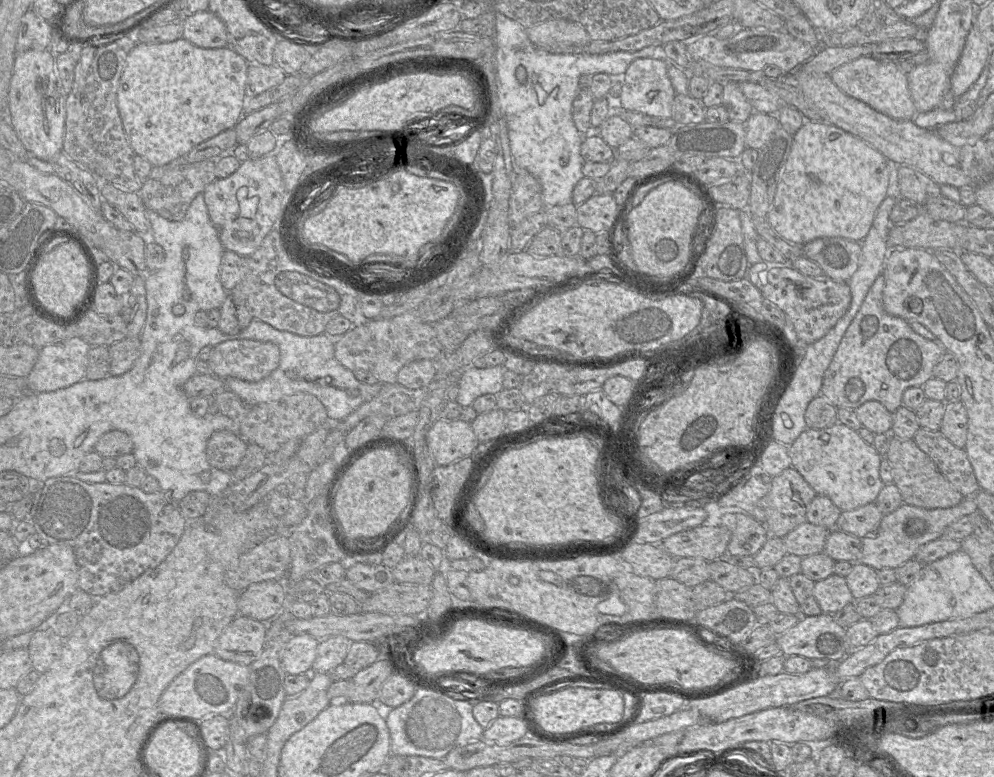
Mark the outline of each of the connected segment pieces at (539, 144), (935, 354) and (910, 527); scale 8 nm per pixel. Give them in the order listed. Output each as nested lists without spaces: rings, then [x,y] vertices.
[[[497,12],[495,14],[494,37],[495,37],[495,59],[496,59],[496,86],[497,86],[498,102],[500,104],[501,110],[504,114],[507,123],[511,153],[518,170],[526,170],[527,172],[529,172],[538,179],[542,189],[543,207],[564,205],[567,203],[572,203],[573,188],[576,185],[576,183],[583,177],[582,166],[584,161],[580,154],[583,135],[577,130],[572,119],[572,103],[578,92],[579,77],[583,74],[596,74],[596,73],[606,73],[608,75],[624,74],[630,63],[635,59],[660,57],[658,56],[658,48],[661,47],[648,46],[637,51],[615,51],[604,54],[558,53],[558,52],[550,52],[549,50],[546,49],[539,49],[534,45],[532,45],[526,35],[525,30],[526,29],[522,27],[519,23],[506,17],[500,12]]]
[[[879,275],[870,287],[861,307],[848,326],[840,344],[824,372],[820,394],[836,408],[856,409],[867,401],[880,402],[894,413],[902,406],[902,395],[910,387],[922,387],[933,377],[933,370],[946,353],[936,340],[930,340],[917,334],[909,322],[901,317],[892,316],[883,308],[883,290],[885,278]]]
[[[965,497],[958,505],[950,508],[930,510],[903,503],[892,513],[883,516],[877,530],[862,539],[862,552],[858,562],[876,571],[885,568],[896,569],[914,559],[922,545],[939,539],[947,526],[977,509],[974,497]]]

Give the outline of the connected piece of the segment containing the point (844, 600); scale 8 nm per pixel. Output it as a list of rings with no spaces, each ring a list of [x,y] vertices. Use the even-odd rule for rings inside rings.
[[[834,573],[815,582],[812,596],[816,599],[823,614],[835,614],[855,601],[845,577]]]

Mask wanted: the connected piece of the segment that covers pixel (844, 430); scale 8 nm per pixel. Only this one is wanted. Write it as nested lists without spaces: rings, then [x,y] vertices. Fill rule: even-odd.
[[[840,422],[822,429],[805,429],[788,446],[788,455],[791,466],[803,476],[816,494],[828,497],[841,512],[875,502],[884,486],[880,478],[882,456],[857,431]]]

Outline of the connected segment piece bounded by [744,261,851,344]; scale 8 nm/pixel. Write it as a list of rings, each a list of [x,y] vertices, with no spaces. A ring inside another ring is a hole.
[[[761,261],[750,265],[744,277],[747,277],[766,299],[785,312],[792,322],[797,337],[806,344],[823,337],[846,313],[851,302],[848,281],[835,281],[826,276],[810,277],[796,270],[791,262]]]

